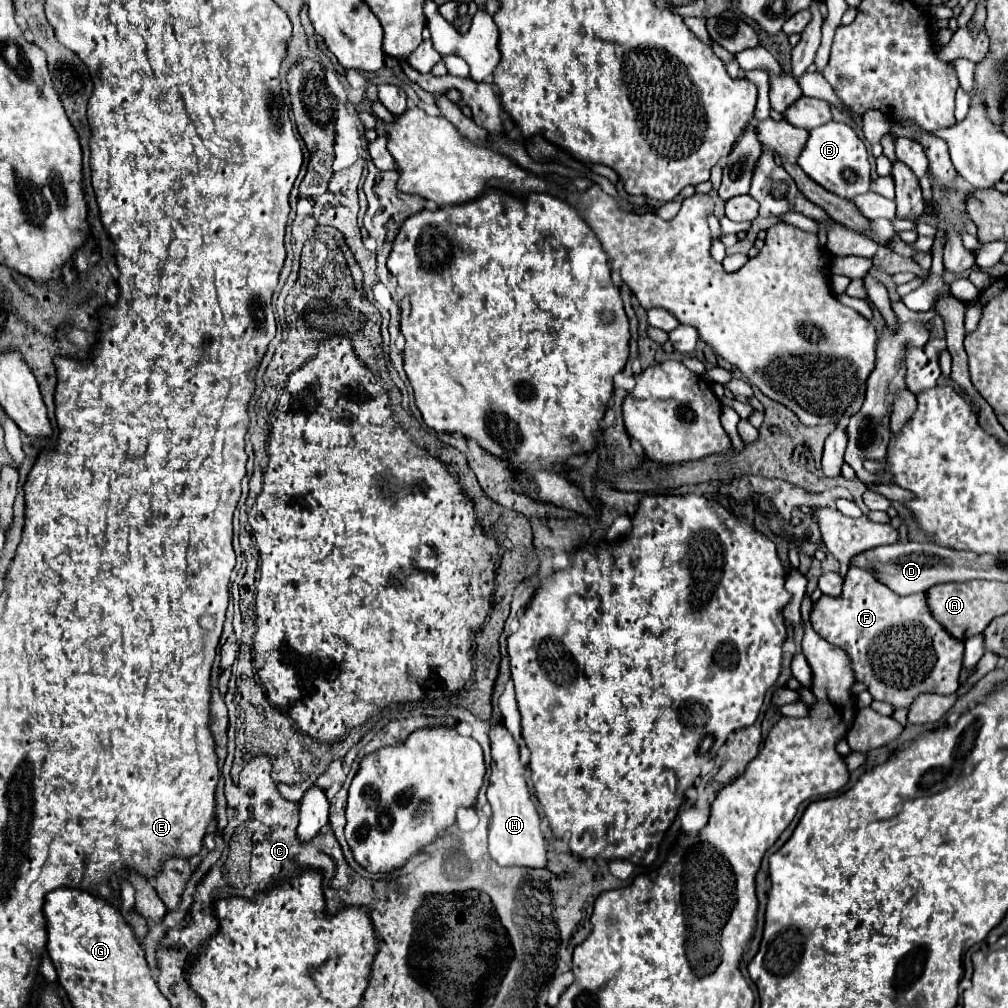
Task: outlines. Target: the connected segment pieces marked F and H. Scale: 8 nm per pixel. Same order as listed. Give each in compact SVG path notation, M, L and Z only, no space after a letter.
M852 566L844 580L844 590L838 598L834 596L820 596L818 602L814 602L810 612L812 628L830 644L844 648L844 652L850 656L850 666L854 670L856 682L866 684L868 692L874 700L890 704L894 710L908 708L914 698L922 692L934 692L934 694L954 694L960 688L958 676L962 670L962 658L964 658L964 642L956 640L952 634L944 630L944 626L934 618L934 614L928 608L926 592L900 596L888 586L882 586L876 576L868 570L860 570L860 566Z
M494 724L490 730L490 748L492 748L492 774L488 784L488 802L492 806L490 822L490 856L500 866L528 866L544 868L546 866L546 842L540 830L540 816L532 804L528 784L524 780L524 764L520 762L520 746L506 730L506 726Z

